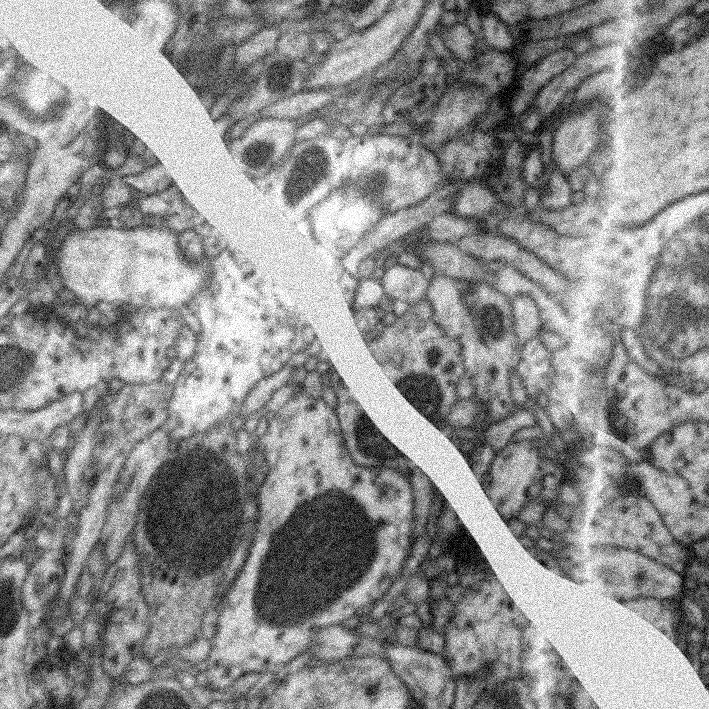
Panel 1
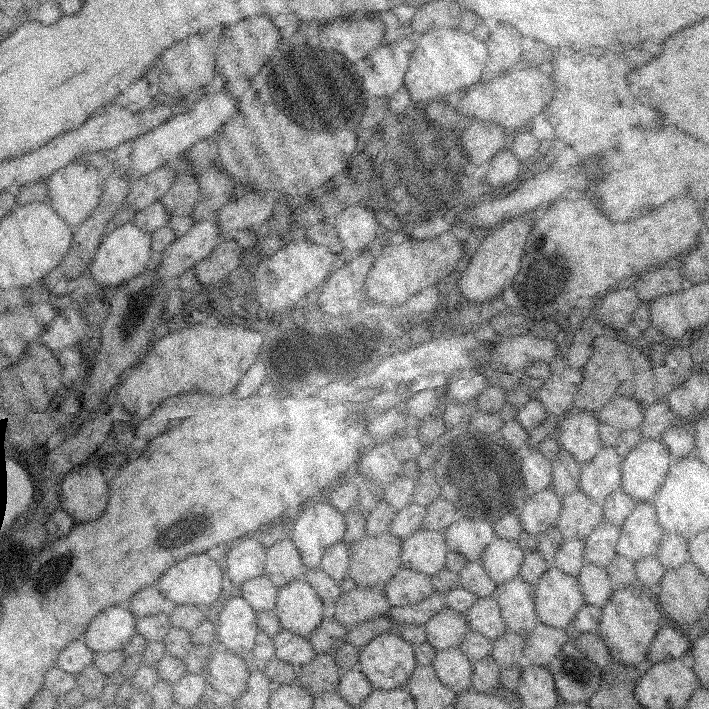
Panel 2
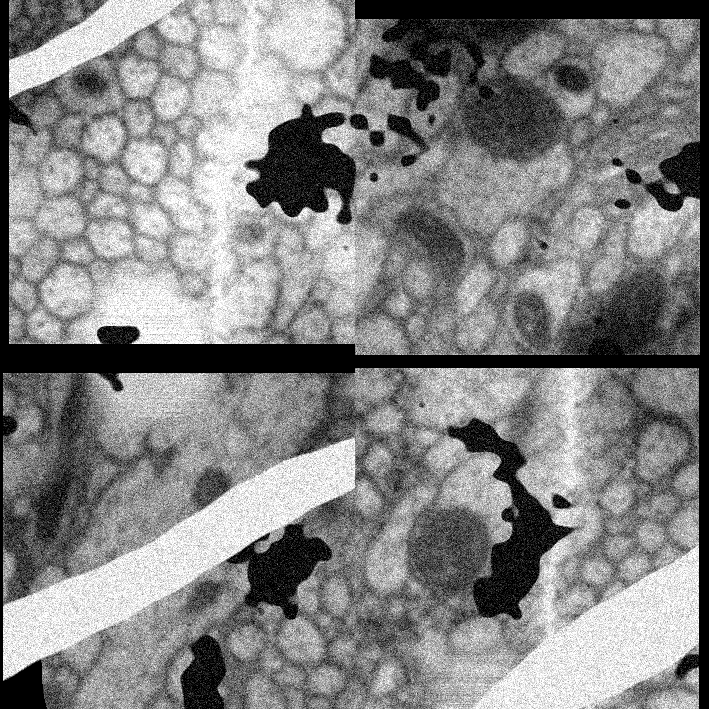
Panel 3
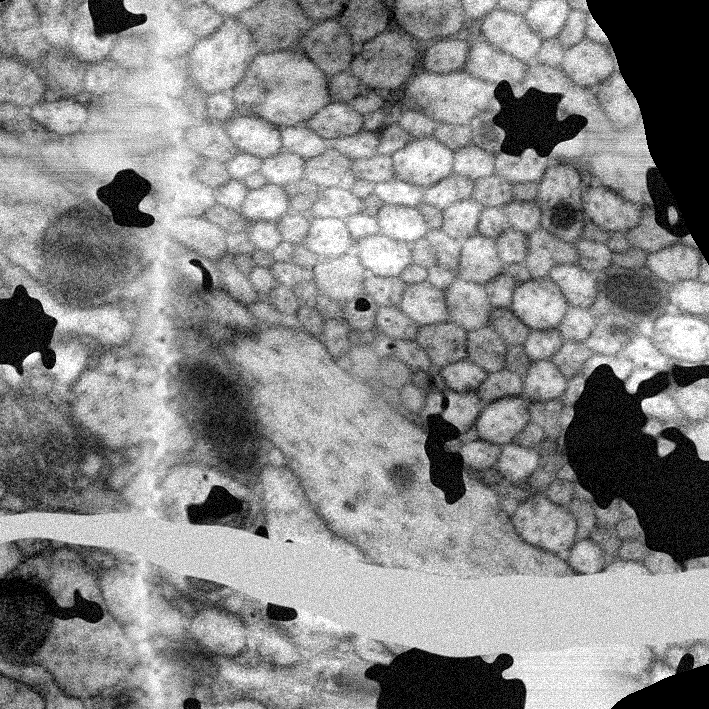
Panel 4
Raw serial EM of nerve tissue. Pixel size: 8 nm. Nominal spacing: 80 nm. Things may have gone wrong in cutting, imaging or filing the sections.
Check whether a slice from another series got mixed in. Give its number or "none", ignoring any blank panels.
1

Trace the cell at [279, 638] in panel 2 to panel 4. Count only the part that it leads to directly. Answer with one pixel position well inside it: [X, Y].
[544, 382]

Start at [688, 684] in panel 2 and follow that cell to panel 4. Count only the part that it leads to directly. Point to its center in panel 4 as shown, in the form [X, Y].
[485, 63]

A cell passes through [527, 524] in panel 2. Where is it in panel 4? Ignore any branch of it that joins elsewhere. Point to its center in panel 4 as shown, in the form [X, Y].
[333, 202]

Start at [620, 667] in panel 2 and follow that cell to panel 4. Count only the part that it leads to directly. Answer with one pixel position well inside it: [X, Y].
[542, 84]

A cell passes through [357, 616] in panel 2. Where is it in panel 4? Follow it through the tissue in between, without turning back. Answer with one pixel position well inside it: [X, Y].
[488, 350]

